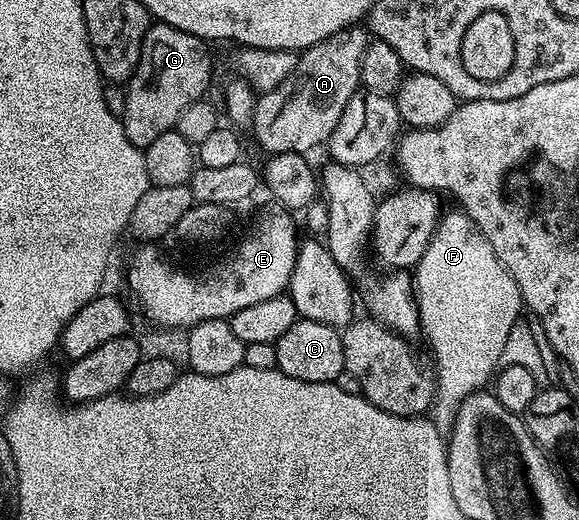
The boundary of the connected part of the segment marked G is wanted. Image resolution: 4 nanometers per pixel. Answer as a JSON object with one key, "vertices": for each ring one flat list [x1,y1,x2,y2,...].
{"vertices":[[155,22,147,29,141,46,141,58,131,79,125,84,127,97,121,117,125,134,129,134,129,142,133,142,133,146,147,149,154,140,161,138,161,134,174,129,177,118,181,118,181,110,185,110,185,106,208,95,207,87,211,84,211,56,207,53,207,48,208,45,199,36,189,34,185,30,177,30,168,24]]}

